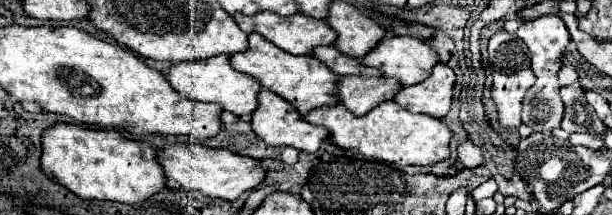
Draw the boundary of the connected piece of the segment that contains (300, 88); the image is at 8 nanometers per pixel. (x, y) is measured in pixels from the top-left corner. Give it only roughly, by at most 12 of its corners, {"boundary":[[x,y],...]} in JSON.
{"boundary":[[258,33],[230,55],[300,115],[338,103],[338,75]]}

